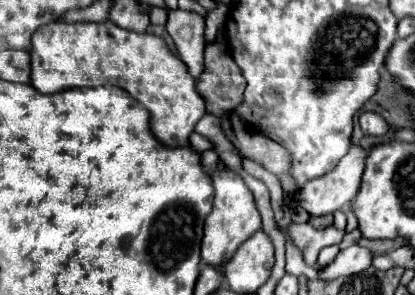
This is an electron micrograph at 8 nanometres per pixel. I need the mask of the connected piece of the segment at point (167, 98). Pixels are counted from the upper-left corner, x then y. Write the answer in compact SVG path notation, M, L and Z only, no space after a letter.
M50 22L32 36L30 84L54 94L68 88L118 86L138 100L150 114L150 132L168 148L188 146L188 136L206 114L204 100L194 88L186 64L176 58L162 38L116 28L112 22L66 24Z

